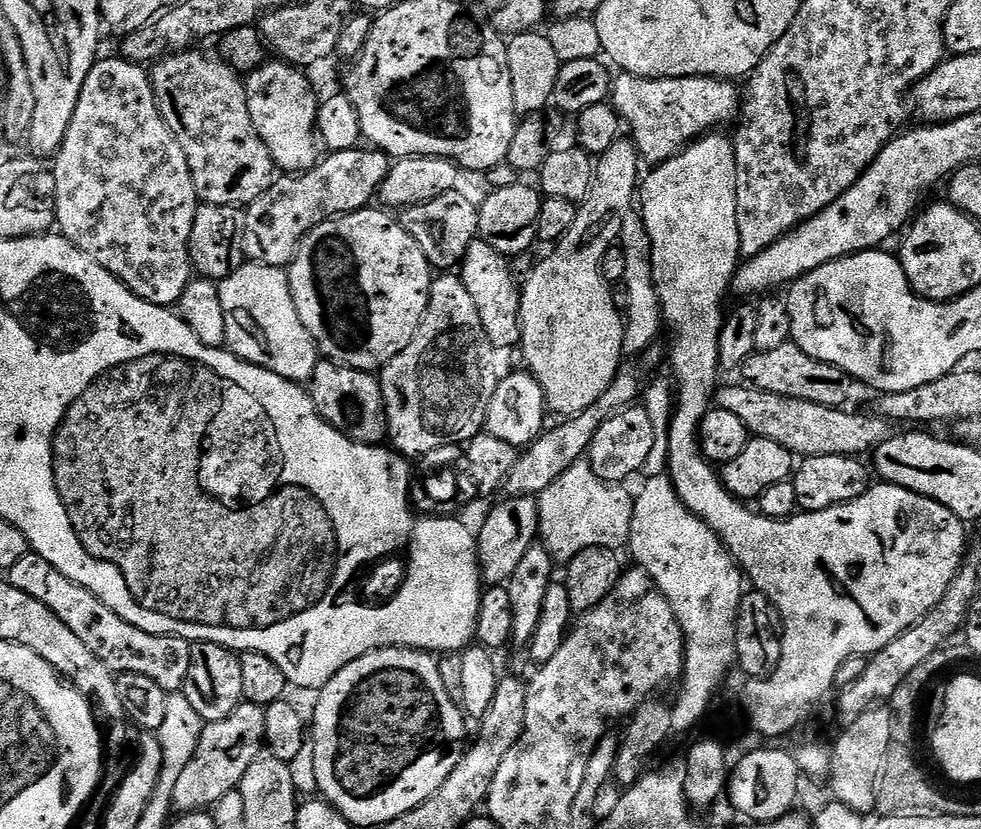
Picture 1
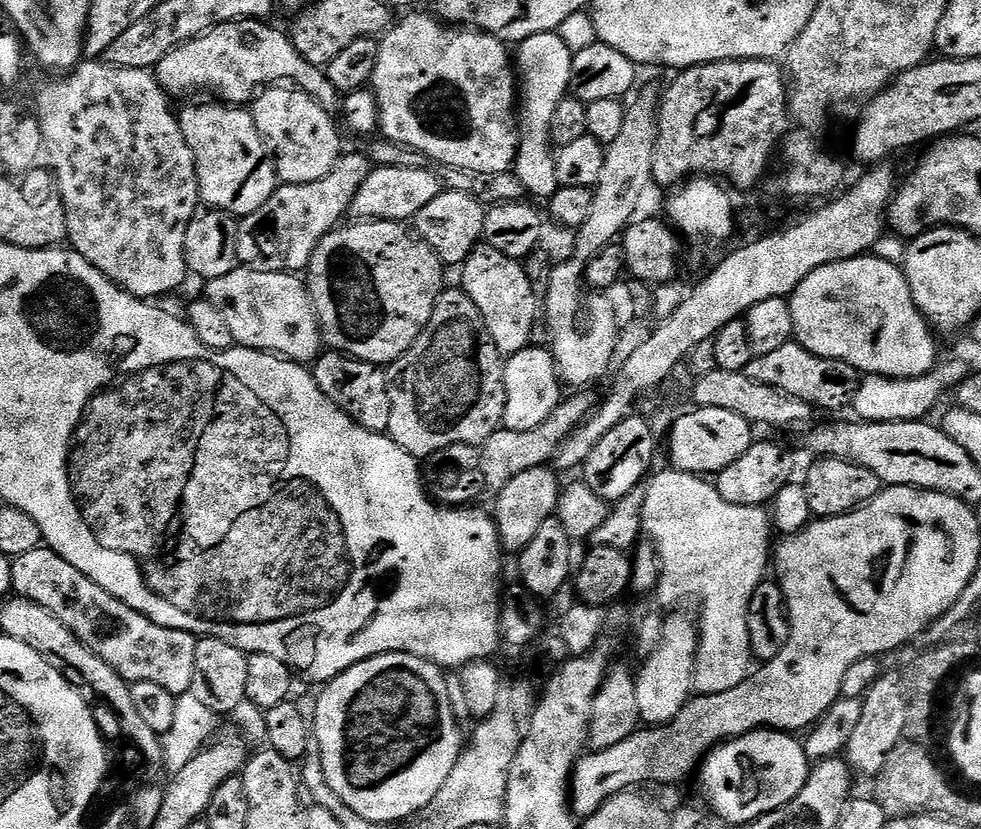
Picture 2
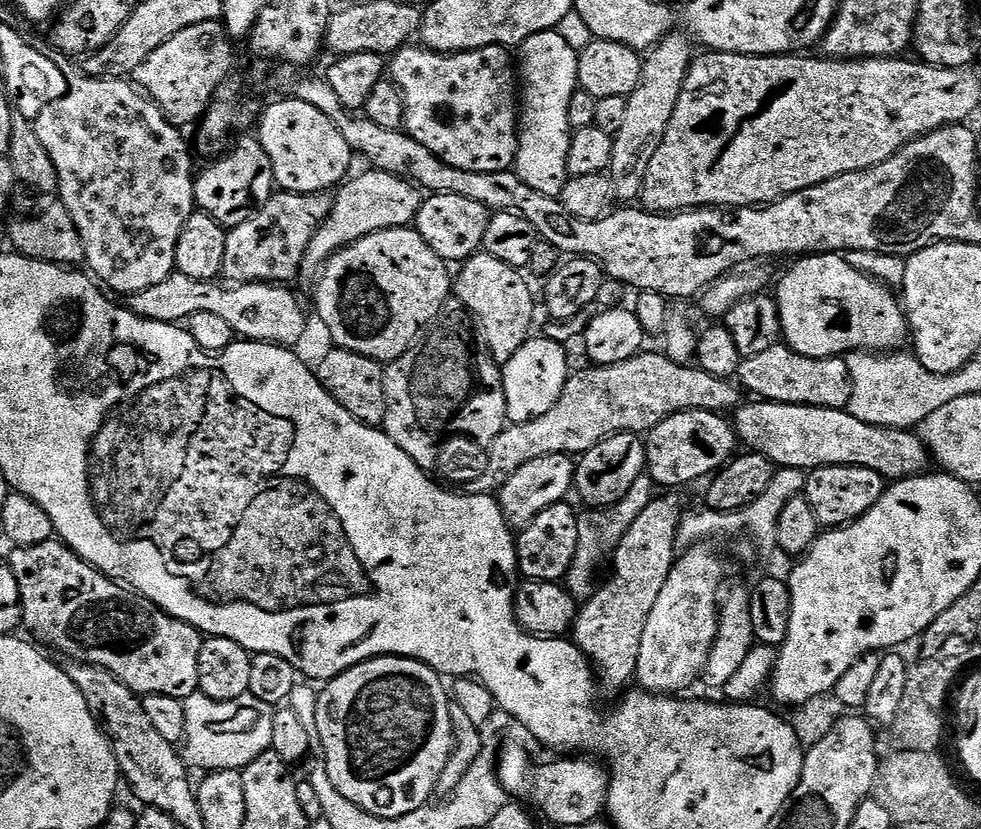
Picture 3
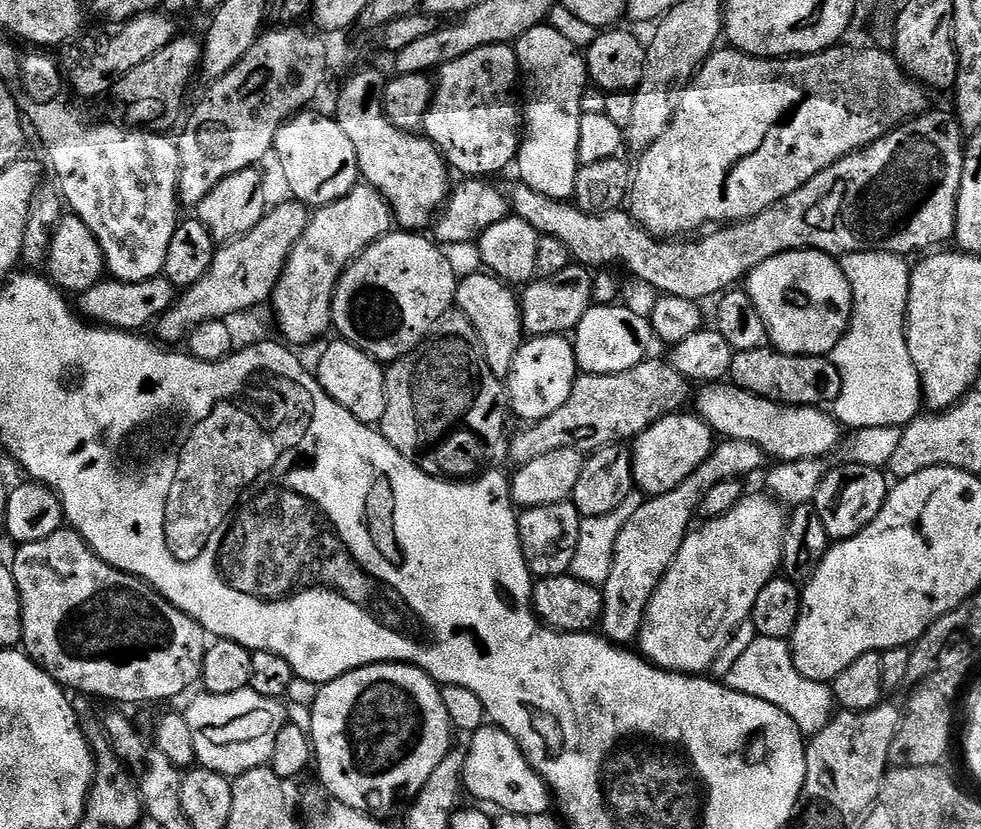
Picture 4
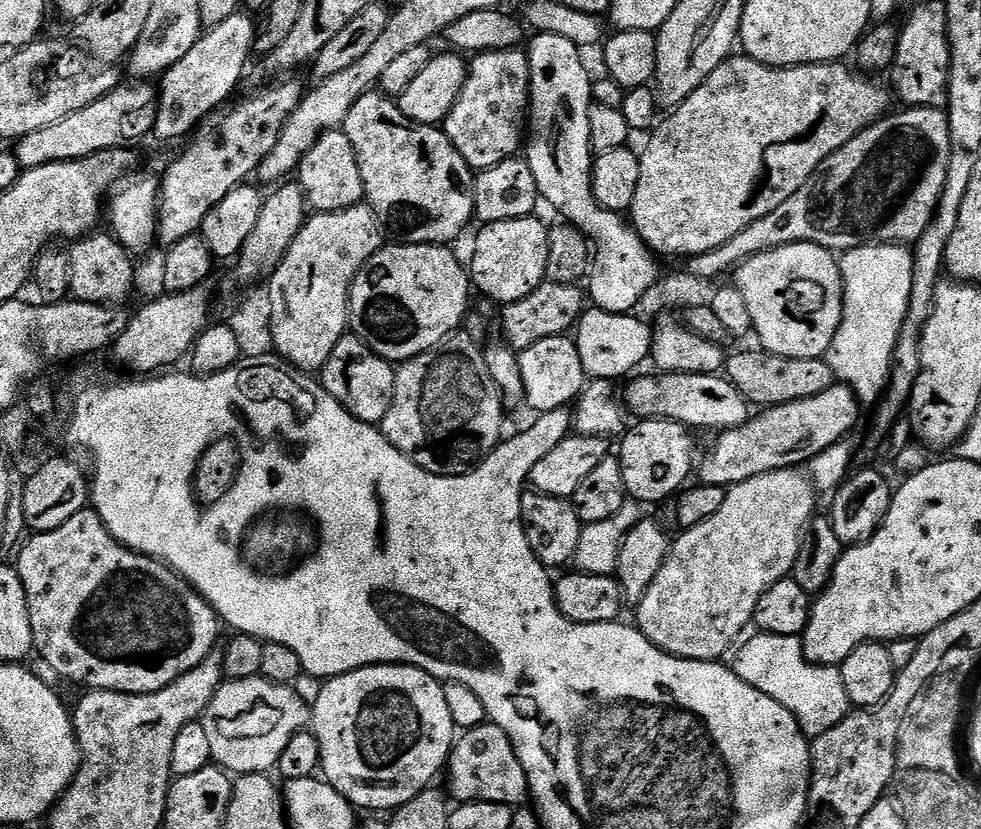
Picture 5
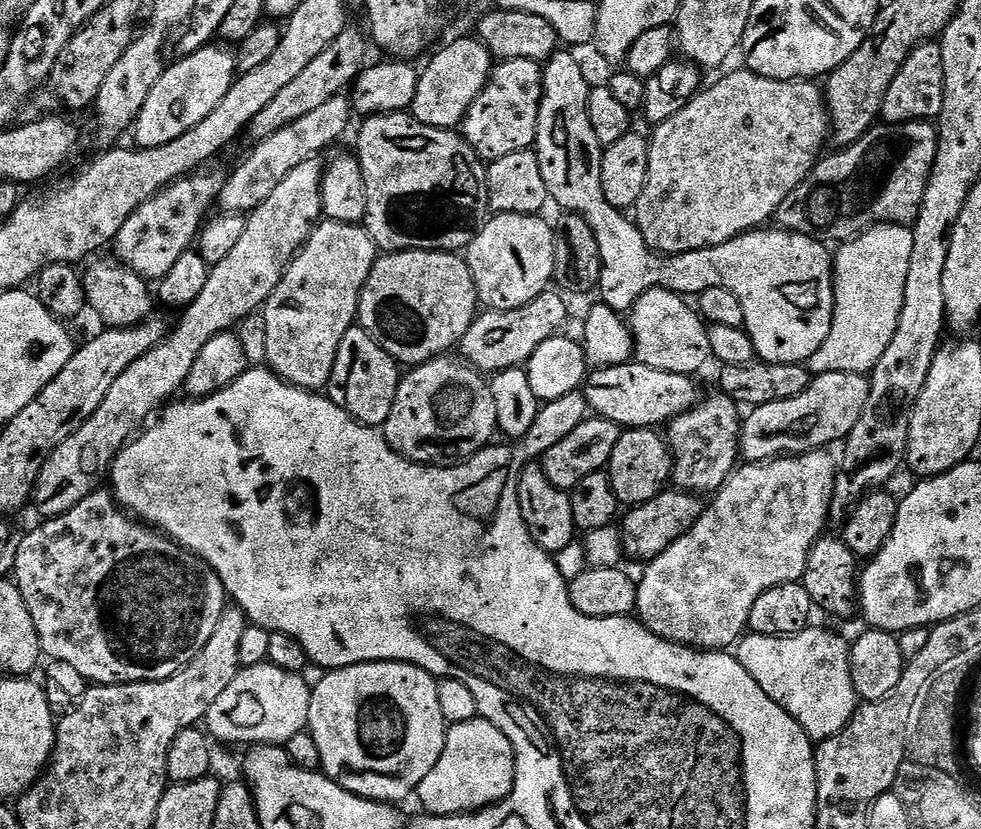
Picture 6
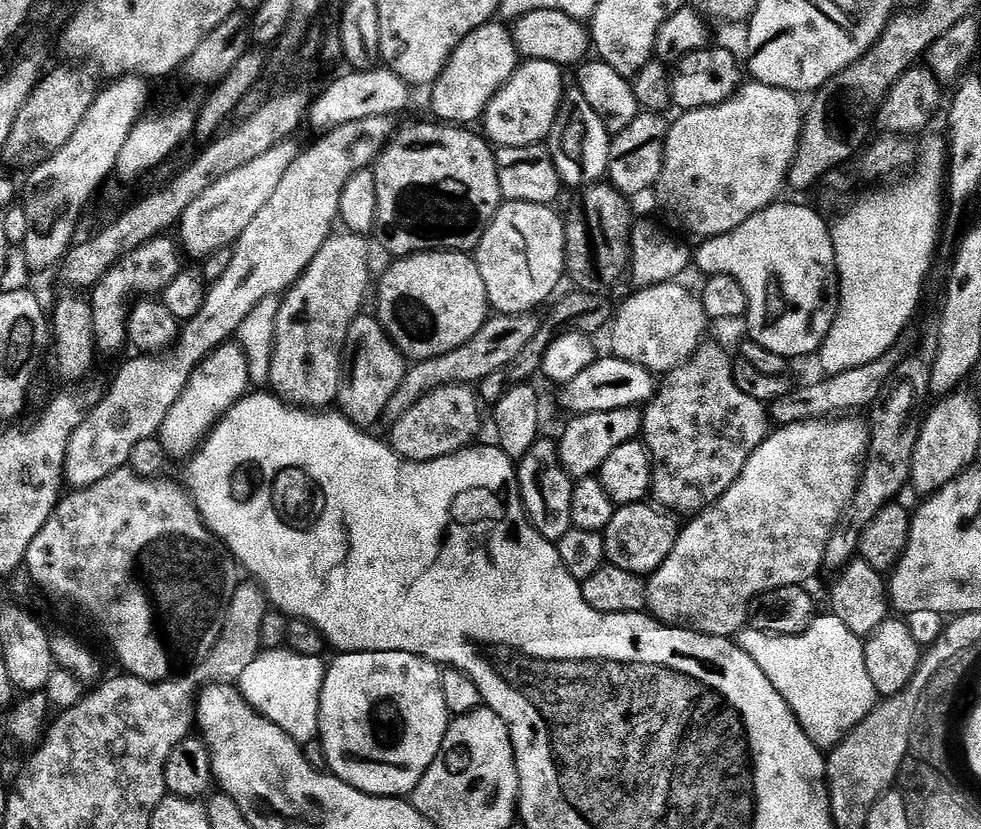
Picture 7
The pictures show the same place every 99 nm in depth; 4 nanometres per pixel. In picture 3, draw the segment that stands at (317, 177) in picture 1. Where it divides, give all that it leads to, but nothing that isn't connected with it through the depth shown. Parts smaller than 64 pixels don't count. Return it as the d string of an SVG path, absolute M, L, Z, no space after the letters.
M273 191L272 197L246 222L227 229L225 281L232 284L287 285L301 275L310 240L330 214L333 197L327 192L302 194L301 192Z

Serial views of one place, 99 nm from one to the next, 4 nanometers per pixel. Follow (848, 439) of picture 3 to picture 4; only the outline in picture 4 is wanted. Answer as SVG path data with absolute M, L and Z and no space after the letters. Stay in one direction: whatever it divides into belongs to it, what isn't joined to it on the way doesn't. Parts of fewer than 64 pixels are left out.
M717 382L715 384L706 384L699 389L700 393L695 393L694 404L696 400L696 408L694 408L695 415L699 416L700 419L705 420L709 426L711 426L713 433L717 437L726 439L726 440L741 440L742 442L754 442L754 446L758 446L761 450L764 451L765 457L771 458L776 462L783 462L786 460L801 460L802 458L814 458L815 460L821 458L828 458L839 449L842 443L842 425L839 420L836 419L835 415L831 411L825 410L823 407L817 406L814 408L794 408L786 404L779 404L773 400L767 400L761 396L755 396L750 394L746 390L739 388L737 384L731 382Z

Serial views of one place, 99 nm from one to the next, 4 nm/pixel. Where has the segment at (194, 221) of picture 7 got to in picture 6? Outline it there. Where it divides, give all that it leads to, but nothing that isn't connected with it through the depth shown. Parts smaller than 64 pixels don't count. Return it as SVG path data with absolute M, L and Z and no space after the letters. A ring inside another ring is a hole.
M341 94L332 100L318 106L318 110L306 114L306 118L298 118L290 126L278 130L270 138L259 141L255 145L252 156L248 156L230 175L225 179L224 188L220 191L219 207L225 213L238 212L241 214L251 213L270 194L274 194L274 186L294 170L294 166L302 166L302 162L319 157L320 151L327 144L332 144L348 128L348 119L354 116L354 109L347 95ZM224 207L224 208L223 208Z

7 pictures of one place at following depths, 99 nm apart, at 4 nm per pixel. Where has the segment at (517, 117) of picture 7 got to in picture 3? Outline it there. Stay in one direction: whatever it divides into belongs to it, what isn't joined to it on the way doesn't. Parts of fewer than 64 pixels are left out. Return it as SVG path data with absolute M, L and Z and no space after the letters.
M405 46L400 49L390 60L390 76L397 88L400 89L404 98L404 123L409 136L413 136L418 142L422 142L422 146L426 146L426 150L430 150L438 158L442 158L442 162L446 162L450 166L454 166L458 170L474 170L475 172L506 172L515 165L516 155L519 152L518 131L518 68L514 63L514 56L507 48L500 46L486 46L478 50L470 50L469 52L453 52L445 54L443 52L431 52L429 48L423 46Z

